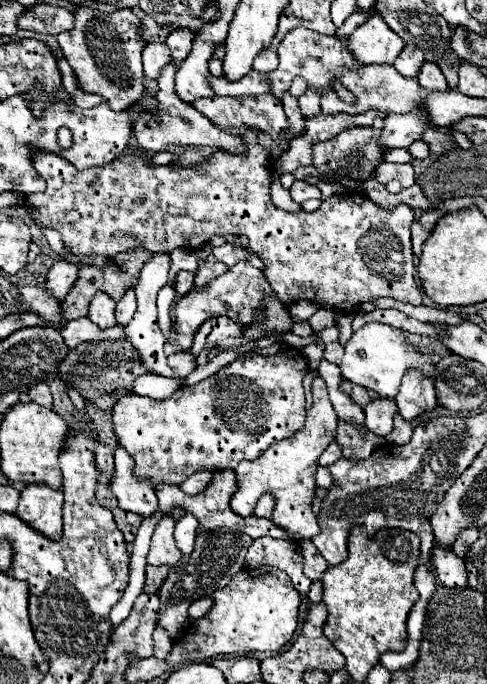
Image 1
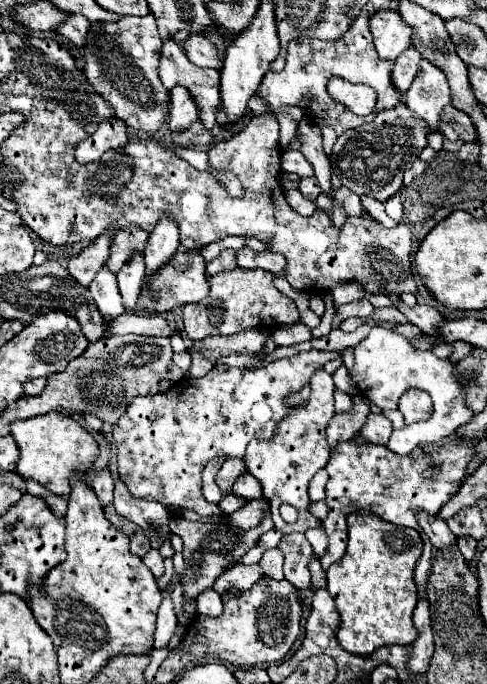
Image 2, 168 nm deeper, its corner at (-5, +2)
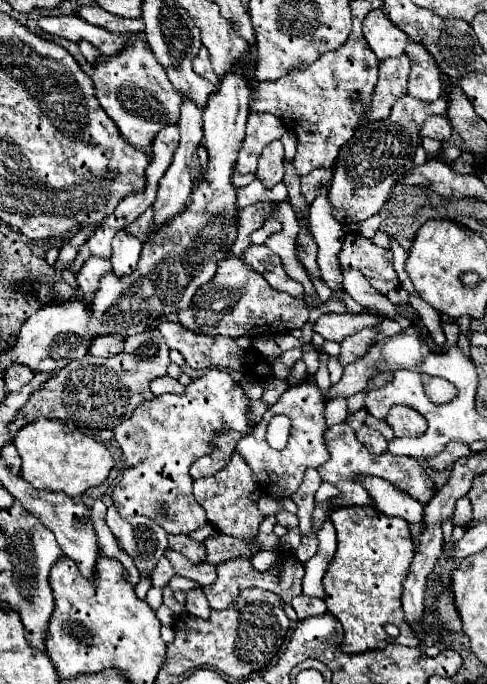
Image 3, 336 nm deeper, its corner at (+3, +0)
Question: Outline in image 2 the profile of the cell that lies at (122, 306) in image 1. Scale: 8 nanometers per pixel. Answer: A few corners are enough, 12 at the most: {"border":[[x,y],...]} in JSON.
{"border":[[133,251],[117,271],[119,291],[129,311],[139,299],[145,261]]}

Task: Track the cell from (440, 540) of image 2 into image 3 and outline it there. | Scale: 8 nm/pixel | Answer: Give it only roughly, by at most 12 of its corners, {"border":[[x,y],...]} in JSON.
{"border":[[365,477],[375,507],[409,525],[423,523],[423,505],[385,483]]}

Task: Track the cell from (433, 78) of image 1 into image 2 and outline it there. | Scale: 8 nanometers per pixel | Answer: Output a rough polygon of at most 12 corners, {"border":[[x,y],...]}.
{"border":[[421,59],[403,99],[431,129],[451,101],[445,75]]}

